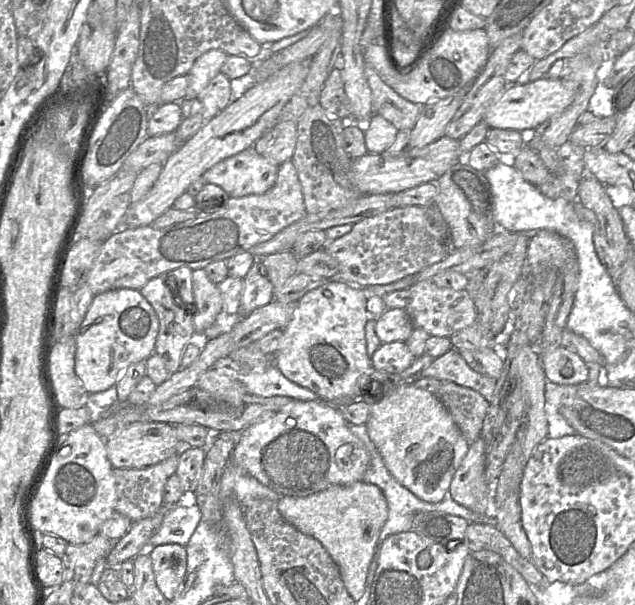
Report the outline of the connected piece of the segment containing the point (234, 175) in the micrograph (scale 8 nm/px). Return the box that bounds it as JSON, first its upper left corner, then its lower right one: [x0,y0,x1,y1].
[203,148,279,197]

